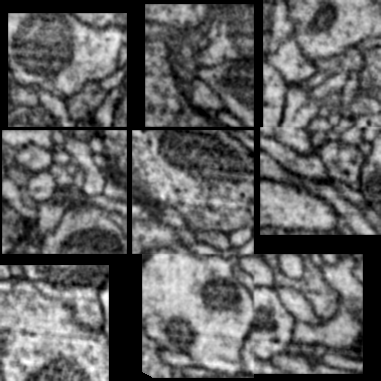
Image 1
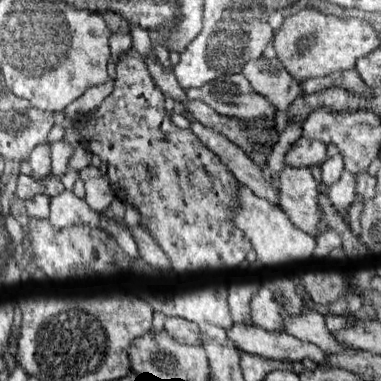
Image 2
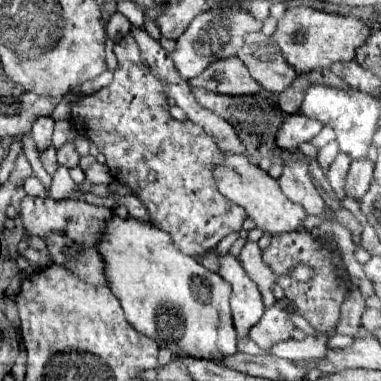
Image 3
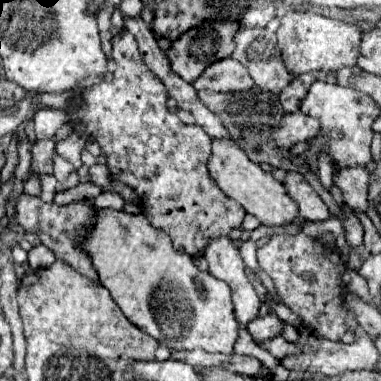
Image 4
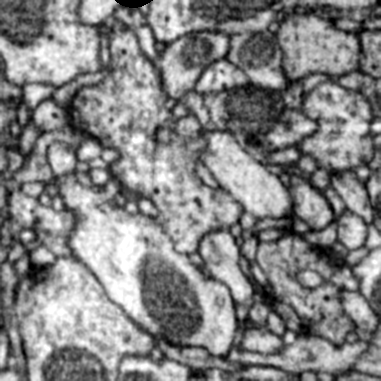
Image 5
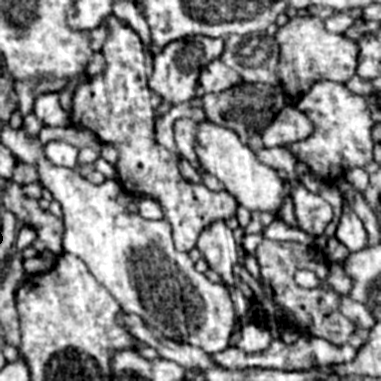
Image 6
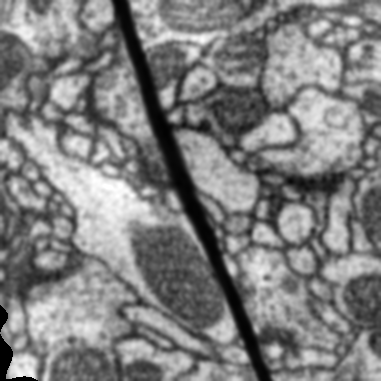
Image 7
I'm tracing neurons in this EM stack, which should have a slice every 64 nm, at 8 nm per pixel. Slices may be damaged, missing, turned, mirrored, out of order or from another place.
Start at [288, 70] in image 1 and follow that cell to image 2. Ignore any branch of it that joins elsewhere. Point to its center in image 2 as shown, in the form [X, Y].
[269, 78]

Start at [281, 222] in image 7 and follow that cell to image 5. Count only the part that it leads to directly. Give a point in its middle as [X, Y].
[310, 206]

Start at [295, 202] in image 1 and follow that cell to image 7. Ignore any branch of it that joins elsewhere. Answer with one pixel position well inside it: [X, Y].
[205, 164]

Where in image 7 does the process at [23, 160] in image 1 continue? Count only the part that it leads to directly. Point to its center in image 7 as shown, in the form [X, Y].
[65, 91]

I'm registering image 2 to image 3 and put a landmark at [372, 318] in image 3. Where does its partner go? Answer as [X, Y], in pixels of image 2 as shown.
[369, 294]

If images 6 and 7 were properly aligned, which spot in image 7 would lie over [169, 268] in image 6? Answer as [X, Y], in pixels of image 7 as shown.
[190, 260]

